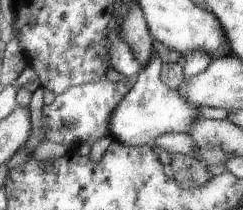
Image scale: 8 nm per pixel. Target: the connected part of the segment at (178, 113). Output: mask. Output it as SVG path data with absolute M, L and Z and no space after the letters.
M158 53L151 55L149 63L138 74L128 96L121 101L120 106L112 115L109 123L109 136L123 145L143 146L155 143L165 133L189 133L193 125L201 121L199 113L201 107L193 105L178 89L172 89L161 81L162 60Z

